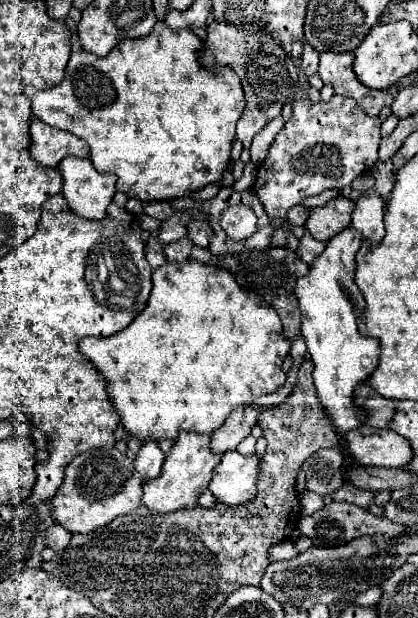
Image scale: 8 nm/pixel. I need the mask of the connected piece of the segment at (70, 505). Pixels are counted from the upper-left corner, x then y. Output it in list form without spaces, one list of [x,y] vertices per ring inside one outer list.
[[[116,448],[108,452],[90,450],[80,454],[76,460],[70,462],[66,468],[66,476],[62,486],[58,488],[56,496],[52,498],[52,512],[58,524],[66,530],[90,534],[100,526],[106,526],[118,516],[126,516],[140,506],[142,500],[142,478],[134,468],[132,460],[126,458]]]

